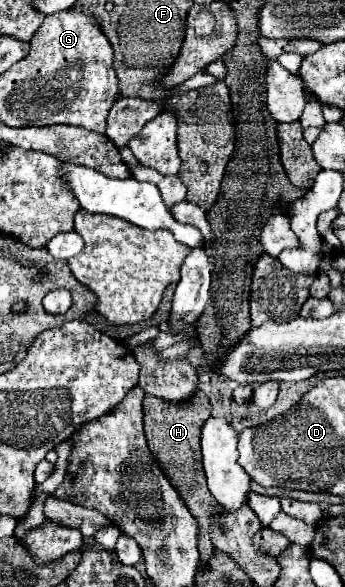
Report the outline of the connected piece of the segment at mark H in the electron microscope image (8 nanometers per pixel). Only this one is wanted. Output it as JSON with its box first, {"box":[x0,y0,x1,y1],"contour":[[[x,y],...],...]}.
{"box":[144,388,218,562],"contour":[[[198,388],[198,396],[188,400],[186,404],[166,404],[166,400],[158,400],[158,396],[144,396],[144,432],[148,440],[148,448],[152,456],[158,460],[160,468],[164,470],[170,484],[178,490],[182,500],[186,502],[190,514],[198,520],[200,534],[198,534],[198,550],[202,562],[206,562],[214,550],[208,538],[208,526],[214,522],[212,512],[218,510],[218,502],[210,496],[206,486],[204,470],[202,470],[202,456],[200,456],[200,428],[210,418],[210,402],[206,394]]]}

